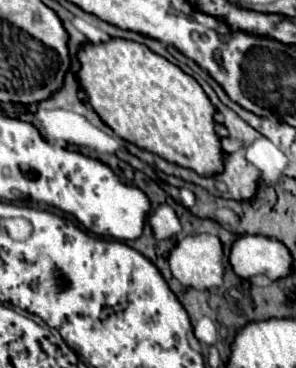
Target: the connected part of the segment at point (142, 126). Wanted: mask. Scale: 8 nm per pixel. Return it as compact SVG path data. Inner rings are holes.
M120 38L104 44L84 44L78 58L82 62L82 70L78 72L82 90L90 96L90 104L98 112L102 122L106 122L120 138L136 144L140 150L158 154L160 158L182 168L190 168L200 176L216 176L224 172L222 144L220 136L214 130L216 110L192 76L184 74L178 66L154 54L150 48L144 48L144 44Z

